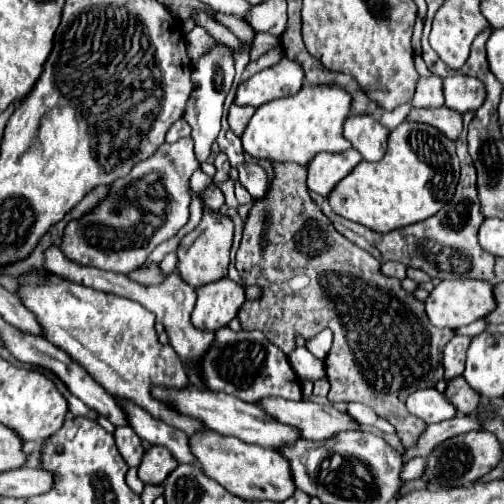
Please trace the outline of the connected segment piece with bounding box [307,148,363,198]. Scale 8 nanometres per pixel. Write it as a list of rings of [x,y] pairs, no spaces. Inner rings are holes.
[[[347,150],[339,154],[319,154],[307,166],[307,188],[327,198],[327,194],[363,160],[357,150]]]

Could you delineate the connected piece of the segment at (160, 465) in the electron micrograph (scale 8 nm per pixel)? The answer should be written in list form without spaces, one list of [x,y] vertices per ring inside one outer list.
[[[151,446],[145,456],[143,462],[139,466],[139,478],[145,484],[163,484],[163,480],[177,468],[177,460],[171,456],[171,452],[167,452],[167,448],[161,446]]]

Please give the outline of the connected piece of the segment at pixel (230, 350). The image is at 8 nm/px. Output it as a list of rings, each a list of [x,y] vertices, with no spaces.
[[[221,328],[215,332],[215,342],[201,362],[201,372],[211,390],[237,396],[245,402],[261,402],[269,396],[285,400],[303,398],[301,380],[293,372],[287,356],[279,352],[279,348],[275,348],[263,332],[231,332],[229,328]]]

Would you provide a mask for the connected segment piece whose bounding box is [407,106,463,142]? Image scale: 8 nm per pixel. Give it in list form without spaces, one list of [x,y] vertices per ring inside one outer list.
[[[441,106],[441,108],[413,108],[409,112],[407,120],[425,122],[429,126],[435,126],[437,130],[441,130],[453,142],[457,142],[461,130],[463,130],[461,114],[455,112],[455,110],[449,110],[447,106]]]

